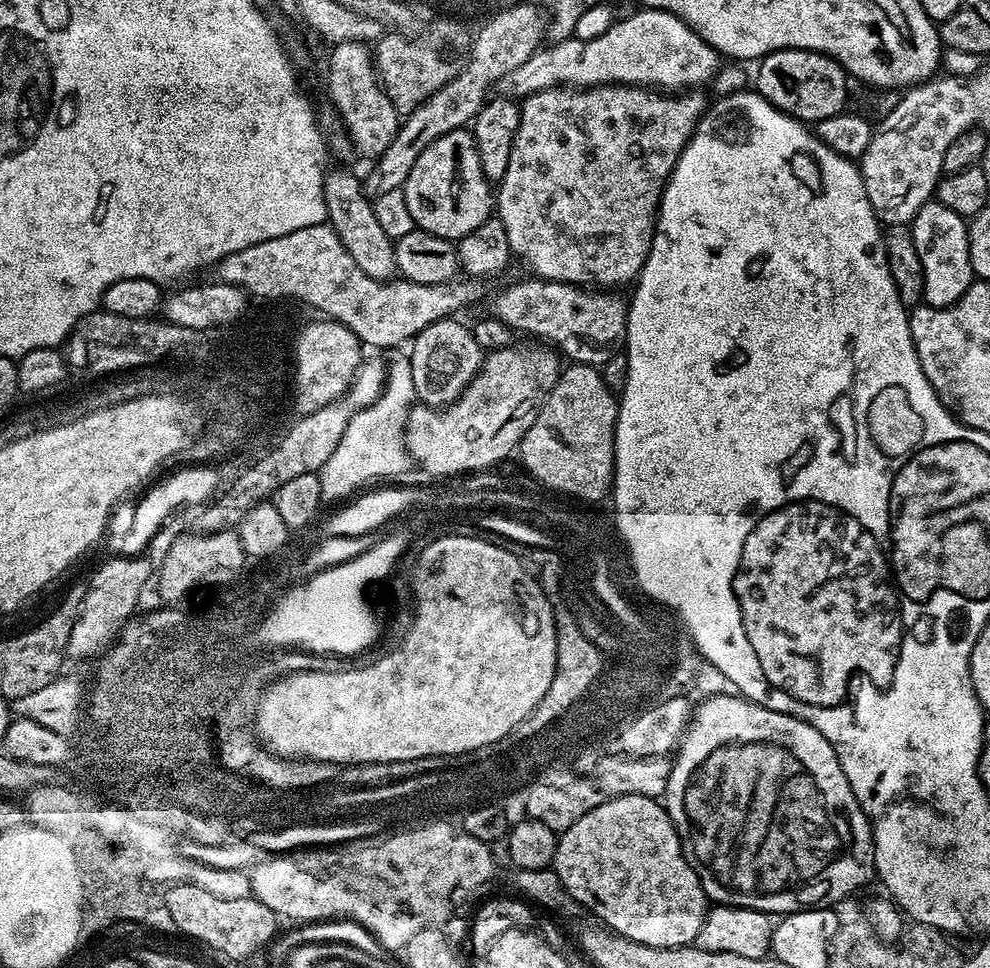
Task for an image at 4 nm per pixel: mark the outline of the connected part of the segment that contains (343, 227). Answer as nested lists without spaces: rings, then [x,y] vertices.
[[[329,169],[324,177],[323,198],[327,206],[327,221],[347,253],[358,263],[358,268],[375,280],[391,279],[397,273],[395,245],[383,228],[374,210],[375,205],[365,195],[361,179],[344,170]]]

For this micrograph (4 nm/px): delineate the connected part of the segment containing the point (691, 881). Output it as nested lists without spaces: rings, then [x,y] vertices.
[[[615,796],[578,818],[578,822],[559,833],[554,871],[564,891],[577,905],[589,908],[603,927],[646,946],[683,948],[691,945],[698,930],[702,930],[704,913],[710,907],[699,874],[686,862],[676,827],[663,803],[650,796]]]

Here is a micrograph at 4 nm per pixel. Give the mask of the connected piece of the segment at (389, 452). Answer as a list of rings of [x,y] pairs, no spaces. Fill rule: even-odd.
[[[376,410],[356,412],[342,434],[342,442],[334,446],[334,454],[330,454],[330,458],[326,458],[326,462],[320,467],[318,475],[322,486],[322,501],[351,497],[356,492],[355,488],[363,489],[368,486],[363,484],[368,484],[371,480],[384,480],[387,476],[405,475],[403,483],[415,485],[415,474],[408,472],[411,468],[414,468],[414,461],[404,446],[403,427],[399,423],[391,424],[386,417],[379,416]]]

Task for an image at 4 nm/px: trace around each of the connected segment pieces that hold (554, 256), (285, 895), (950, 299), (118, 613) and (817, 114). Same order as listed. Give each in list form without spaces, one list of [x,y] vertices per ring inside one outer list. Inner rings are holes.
[[[602,84],[594,88],[574,88],[571,86],[561,86],[558,88],[547,88],[541,92],[535,92],[529,96],[523,97],[520,104],[520,121],[518,122],[518,130],[514,138],[514,146],[510,150],[510,166],[506,166],[506,174],[498,182],[498,191],[494,196],[494,204],[498,209],[498,219],[502,222],[502,226],[506,226],[506,238],[512,247],[513,257],[517,261],[525,260],[528,263],[528,268],[533,277],[543,281],[553,280],[554,282],[562,282],[563,284],[574,284],[577,286],[587,286],[592,290],[616,290],[619,289],[619,284],[631,285],[633,281],[639,277],[641,270],[644,268],[644,263],[648,257],[648,251],[652,248],[652,235],[656,233],[656,213],[660,210],[660,199],[664,196],[664,188],[668,184],[668,180],[672,177],[672,167],[678,162],[680,152],[686,145],[688,139],[692,137],[696,130],[696,123],[700,121],[706,107],[706,99],[704,100],[703,91],[688,90],[683,94],[665,94],[660,90],[653,90],[648,86],[629,86],[626,84]]]
[[[427,828],[412,832],[412,835],[391,839],[386,835],[384,848],[364,849],[365,840],[350,840],[343,846],[324,846],[319,850],[296,850],[291,854],[276,854],[251,869],[251,895],[261,900],[277,917],[295,922],[335,921],[343,918],[366,928],[376,936],[379,947],[407,949],[410,938],[418,930],[443,925],[443,920],[452,912],[452,895],[456,891],[472,892],[480,888],[492,876],[496,864],[492,861],[493,849],[478,838],[465,836],[447,829]],[[392,888],[400,888],[404,904],[412,912],[392,912]]]
[[[929,202],[920,207],[910,227],[914,234],[914,250],[918,250],[918,258],[922,261],[923,303],[930,308],[945,308],[961,300],[968,287],[974,283],[970,260],[971,242],[968,240],[969,225],[965,217],[954,214],[954,210],[939,202]]]
[[[117,555],[117,560],[108,560],[101,568],[96,568],[92,574],[95,577],[94,590],[87,596],[87,603],[78,611],[77,620],[74,622],[73,630],[70,632],[68,639],[68,652],[84,651],[93,652],[93,649],[100,648],[105,641],[116,638],[124,628],[124,624],[131,619],[136,608],[140,604],[140,595],[144,592],[144,587],[148,584],[148,579],[153,579],[154,569],[147,559],[137,556]]]
[[[784,48],[780,52],[771,52],[770,55],[763,57],[758,67],[760,69],[757,70],[756,76],[754,72],[755,91],[759,92],[762,98],[769,100],[778,110],[793,116],[795,120],[819,122],[845,111],[847,104],[844,103],[848,100],[850,77],[837,60],[831,60],[820,52],[807,52],[804,48]]]

